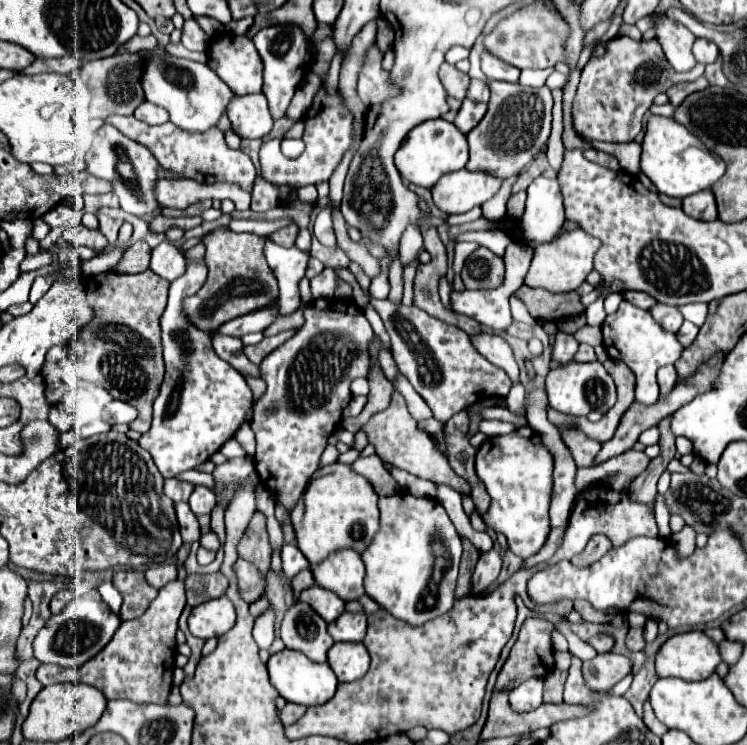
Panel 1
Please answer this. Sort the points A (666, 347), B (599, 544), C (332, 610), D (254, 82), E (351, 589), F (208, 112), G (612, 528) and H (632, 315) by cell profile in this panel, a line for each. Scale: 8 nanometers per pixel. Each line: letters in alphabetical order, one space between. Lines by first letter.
A H
B
C
D
E
F
G

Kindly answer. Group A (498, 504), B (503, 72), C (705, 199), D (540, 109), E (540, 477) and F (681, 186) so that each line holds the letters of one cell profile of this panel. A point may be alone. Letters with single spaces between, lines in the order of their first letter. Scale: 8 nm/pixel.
A E
B
C
D
F

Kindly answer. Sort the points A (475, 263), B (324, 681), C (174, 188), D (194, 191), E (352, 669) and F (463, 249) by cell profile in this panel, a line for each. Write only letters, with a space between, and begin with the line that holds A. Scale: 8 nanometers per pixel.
A
B
C D
E
F

